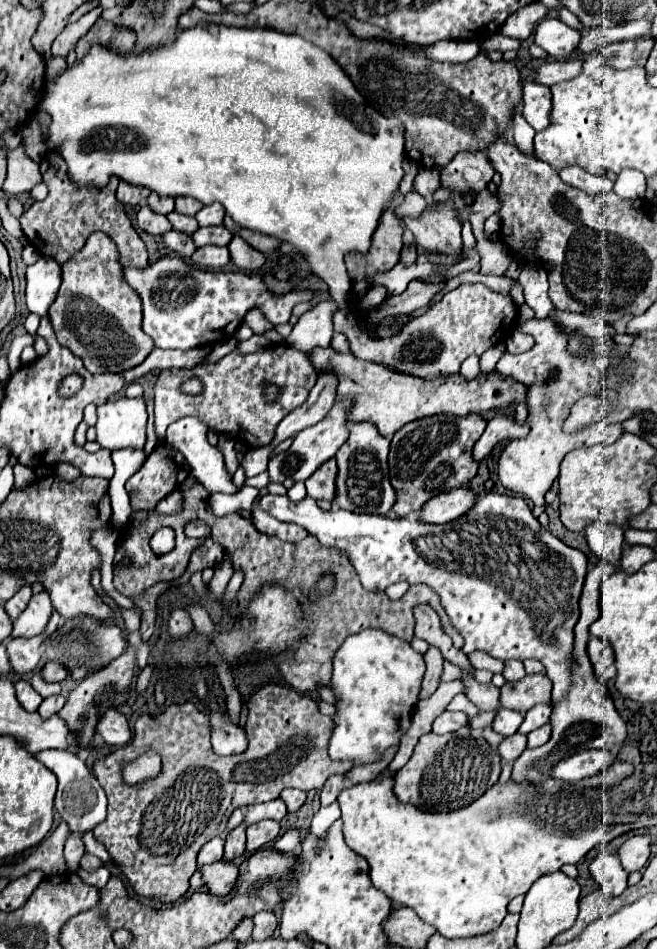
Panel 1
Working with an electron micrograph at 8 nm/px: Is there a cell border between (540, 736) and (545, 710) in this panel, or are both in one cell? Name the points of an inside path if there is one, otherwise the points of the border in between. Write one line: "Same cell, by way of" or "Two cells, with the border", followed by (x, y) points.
Two cells, with the border (527, 736), (529, 733), (531, 733), (531, 731), (535, 731), (535, 729), (539, 729), (539, 727), (544, 727), (546, 724), (550, 724)

